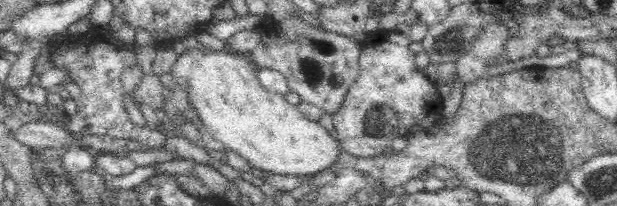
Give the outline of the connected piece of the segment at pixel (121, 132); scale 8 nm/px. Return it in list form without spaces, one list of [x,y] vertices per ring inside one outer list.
[[[91,27],[83,36],[78,39],[78,45],[68,47],[68,51],[64,53],[55,53],[53,51],[49,57],[56,62],[57,69],[67,69],[72,81],[80,87],[80,99],[77,99],[78,111],[77,115],[65,125],[65,127],[75,136],[85,134],[94,135],[111,135],[121,140],[134,140],[141,144],[143,150],[158,149],[160,150],[167,136],[158,129],[138,128],[129,118],[127,110],[124,106],[124,88],[121,84],[120,76],[124,69],[135,65],[133,61],[132,47],[118,40],[108,29],[100,29],[99,27]]]

